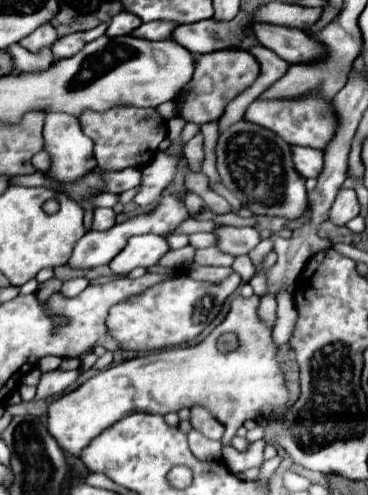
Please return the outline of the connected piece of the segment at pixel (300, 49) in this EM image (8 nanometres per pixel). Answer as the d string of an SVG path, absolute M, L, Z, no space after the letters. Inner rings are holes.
M255 23L251 25L251 31L259 45L271 49L281 59L287 59L287 63L309 63L323 53L323 45L313 35L305 35L301 29Z

